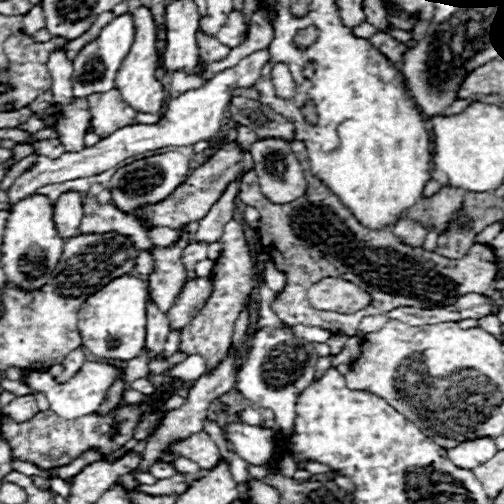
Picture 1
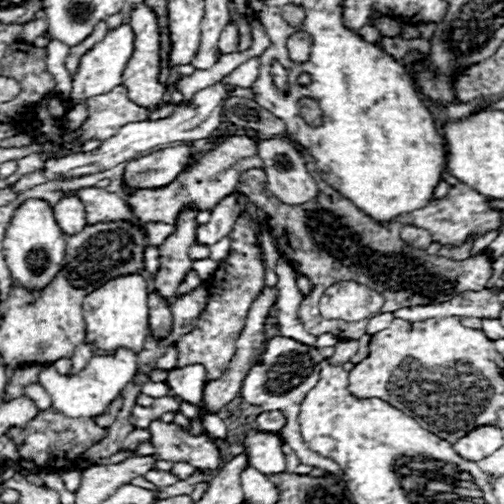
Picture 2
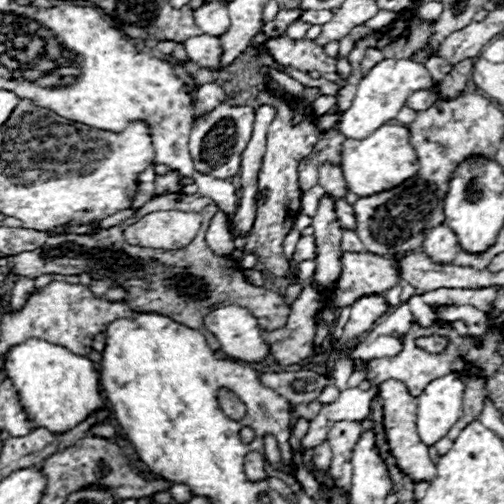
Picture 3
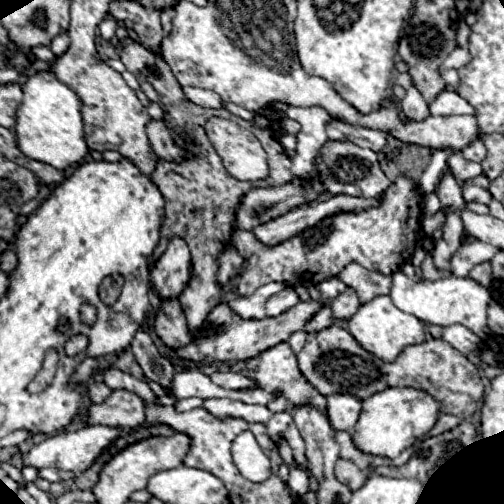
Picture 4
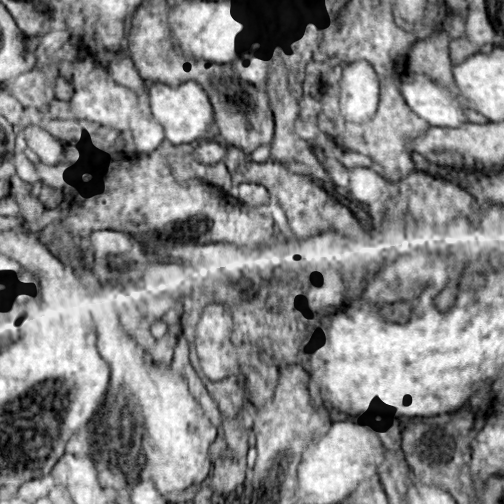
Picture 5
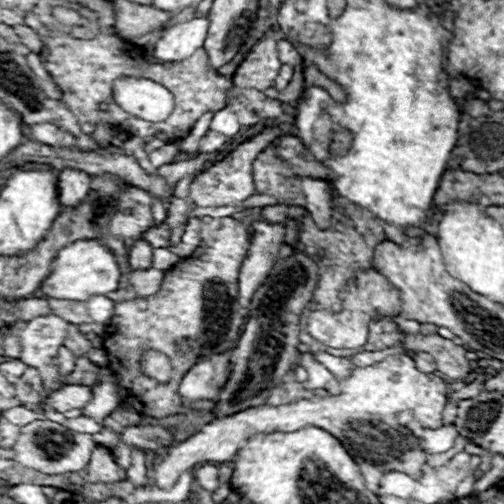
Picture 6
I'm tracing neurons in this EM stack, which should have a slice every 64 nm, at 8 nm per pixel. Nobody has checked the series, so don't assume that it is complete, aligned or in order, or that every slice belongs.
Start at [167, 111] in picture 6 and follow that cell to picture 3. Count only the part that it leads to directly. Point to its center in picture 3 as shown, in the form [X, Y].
[434, 344]

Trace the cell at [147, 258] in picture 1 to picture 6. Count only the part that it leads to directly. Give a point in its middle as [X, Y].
[158, 237]

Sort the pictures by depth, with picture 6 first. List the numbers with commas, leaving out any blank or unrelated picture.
6, 5, 4, 3, 2, 1

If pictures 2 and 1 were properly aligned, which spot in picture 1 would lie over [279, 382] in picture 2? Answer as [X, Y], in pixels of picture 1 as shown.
[272, 378]

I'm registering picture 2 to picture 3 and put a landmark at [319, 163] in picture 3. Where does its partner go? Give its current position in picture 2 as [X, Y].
[169, 323]

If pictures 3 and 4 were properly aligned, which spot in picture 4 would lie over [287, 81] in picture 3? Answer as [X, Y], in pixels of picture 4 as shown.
[421, 205]

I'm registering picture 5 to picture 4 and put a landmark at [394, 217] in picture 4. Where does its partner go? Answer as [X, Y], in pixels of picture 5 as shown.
[114, 201]

